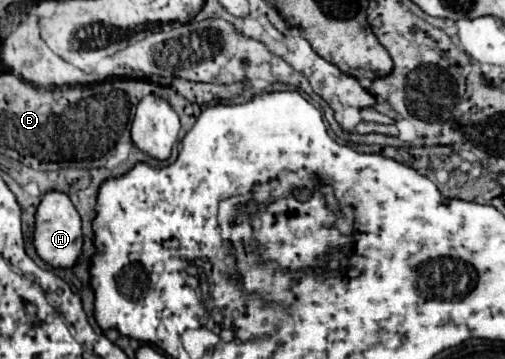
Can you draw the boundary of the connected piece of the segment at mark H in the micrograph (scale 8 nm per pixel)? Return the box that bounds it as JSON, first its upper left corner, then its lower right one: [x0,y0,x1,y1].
[33,190,83,268]

